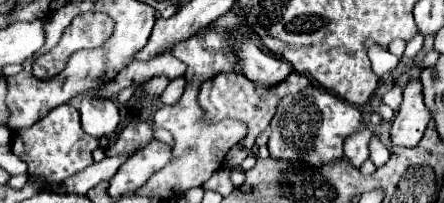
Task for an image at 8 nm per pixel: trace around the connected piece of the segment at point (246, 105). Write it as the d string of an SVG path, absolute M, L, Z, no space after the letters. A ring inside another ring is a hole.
M238 72L218 74L212 80L202 82L200 94L198 94L198 104L204 110L204 114L206 114L204 120L208 124L216 124L216 122L220 122L224 118L236 118L236 120L242 120L248 126L248 134L242 138L240 148L232 148L228 152L228 156L226 156L226 162L228 162L230 168L238 168L240 162L250 154L250 148L254 146L256 136L268 128L268 124L270 124L270 120L274 116L278 100L282 96L290 94L290 92L300 92L302 88L306 88L310 84L312 84L312 80L306 78L304 74L298 74L298 72L290 72L290 76L286 80L282 80L280 84L276 84L272 88L260 88L252 80L248 80L244 74L238 74Z

